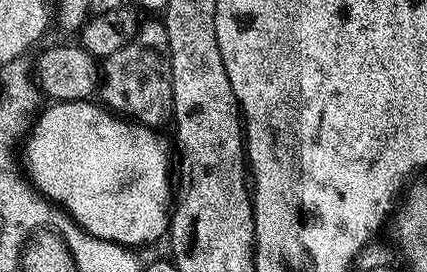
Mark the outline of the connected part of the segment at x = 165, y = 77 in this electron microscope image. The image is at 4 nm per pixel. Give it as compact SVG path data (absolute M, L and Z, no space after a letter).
M143 21L126 41L124 48L116 48L112 56L101 59L100 98L115 115L125 116L143 126L159 128L171 121L174 93L165 21Z

